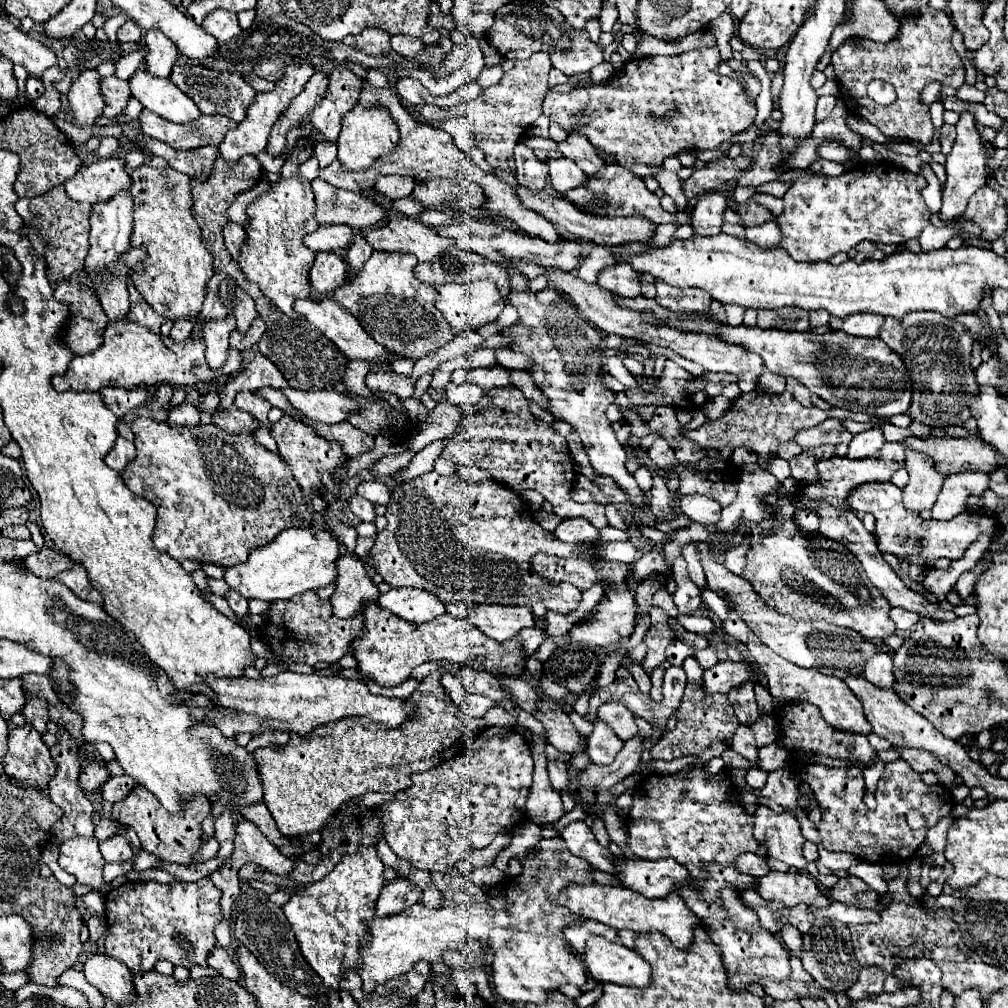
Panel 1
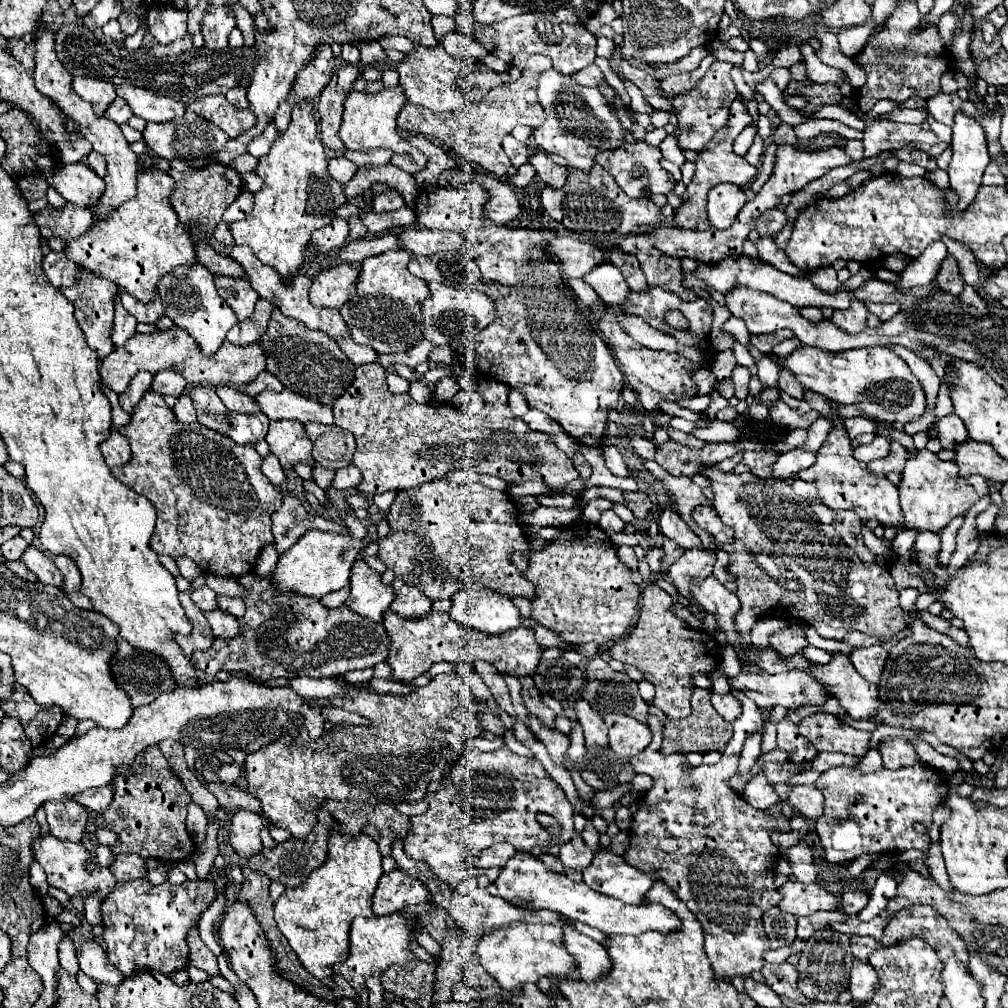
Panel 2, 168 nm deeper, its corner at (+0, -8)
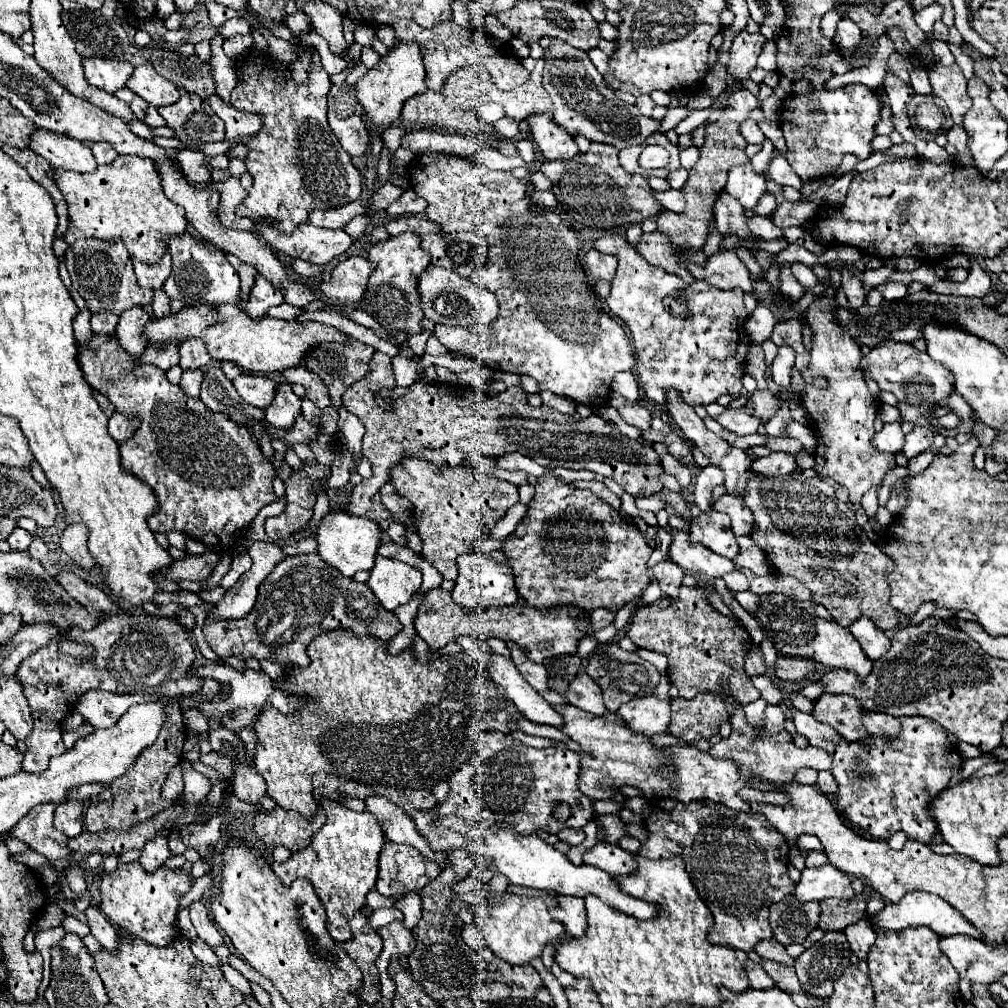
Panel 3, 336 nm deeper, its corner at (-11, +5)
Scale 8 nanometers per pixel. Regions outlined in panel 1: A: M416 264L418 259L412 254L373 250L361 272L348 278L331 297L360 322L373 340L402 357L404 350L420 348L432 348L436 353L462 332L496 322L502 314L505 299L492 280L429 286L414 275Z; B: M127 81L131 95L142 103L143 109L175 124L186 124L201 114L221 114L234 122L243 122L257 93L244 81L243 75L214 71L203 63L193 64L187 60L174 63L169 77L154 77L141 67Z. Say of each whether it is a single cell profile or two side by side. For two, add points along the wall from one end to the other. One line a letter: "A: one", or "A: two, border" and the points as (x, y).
A: two, border (436, 287), (435, 307), (443, 316), (444, 321), (457, 334)
B: two, border (169, 77), (186, 94), (202, 113)

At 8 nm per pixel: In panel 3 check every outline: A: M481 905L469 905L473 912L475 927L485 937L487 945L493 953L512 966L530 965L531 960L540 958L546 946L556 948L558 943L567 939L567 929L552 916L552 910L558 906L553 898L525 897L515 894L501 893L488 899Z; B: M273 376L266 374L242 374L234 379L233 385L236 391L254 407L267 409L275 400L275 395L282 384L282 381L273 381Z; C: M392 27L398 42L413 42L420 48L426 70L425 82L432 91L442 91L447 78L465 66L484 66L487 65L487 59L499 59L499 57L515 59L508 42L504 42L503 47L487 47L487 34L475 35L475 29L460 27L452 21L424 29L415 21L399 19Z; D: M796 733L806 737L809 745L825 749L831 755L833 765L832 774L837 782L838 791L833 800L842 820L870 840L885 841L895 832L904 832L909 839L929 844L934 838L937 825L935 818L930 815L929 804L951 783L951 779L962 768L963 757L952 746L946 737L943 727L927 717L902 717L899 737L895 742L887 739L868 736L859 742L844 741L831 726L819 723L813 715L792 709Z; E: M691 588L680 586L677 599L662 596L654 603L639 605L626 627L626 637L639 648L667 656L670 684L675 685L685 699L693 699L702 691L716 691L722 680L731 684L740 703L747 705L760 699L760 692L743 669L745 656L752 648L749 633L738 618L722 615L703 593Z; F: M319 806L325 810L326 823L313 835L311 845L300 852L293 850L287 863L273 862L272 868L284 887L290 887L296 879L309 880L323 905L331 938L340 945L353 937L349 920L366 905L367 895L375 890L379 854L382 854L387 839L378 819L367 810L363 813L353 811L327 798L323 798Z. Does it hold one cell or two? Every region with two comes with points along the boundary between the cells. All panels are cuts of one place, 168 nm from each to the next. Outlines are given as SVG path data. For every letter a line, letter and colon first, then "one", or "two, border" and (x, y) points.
A: one
B: one
C: one
D: one
E: one
F: one

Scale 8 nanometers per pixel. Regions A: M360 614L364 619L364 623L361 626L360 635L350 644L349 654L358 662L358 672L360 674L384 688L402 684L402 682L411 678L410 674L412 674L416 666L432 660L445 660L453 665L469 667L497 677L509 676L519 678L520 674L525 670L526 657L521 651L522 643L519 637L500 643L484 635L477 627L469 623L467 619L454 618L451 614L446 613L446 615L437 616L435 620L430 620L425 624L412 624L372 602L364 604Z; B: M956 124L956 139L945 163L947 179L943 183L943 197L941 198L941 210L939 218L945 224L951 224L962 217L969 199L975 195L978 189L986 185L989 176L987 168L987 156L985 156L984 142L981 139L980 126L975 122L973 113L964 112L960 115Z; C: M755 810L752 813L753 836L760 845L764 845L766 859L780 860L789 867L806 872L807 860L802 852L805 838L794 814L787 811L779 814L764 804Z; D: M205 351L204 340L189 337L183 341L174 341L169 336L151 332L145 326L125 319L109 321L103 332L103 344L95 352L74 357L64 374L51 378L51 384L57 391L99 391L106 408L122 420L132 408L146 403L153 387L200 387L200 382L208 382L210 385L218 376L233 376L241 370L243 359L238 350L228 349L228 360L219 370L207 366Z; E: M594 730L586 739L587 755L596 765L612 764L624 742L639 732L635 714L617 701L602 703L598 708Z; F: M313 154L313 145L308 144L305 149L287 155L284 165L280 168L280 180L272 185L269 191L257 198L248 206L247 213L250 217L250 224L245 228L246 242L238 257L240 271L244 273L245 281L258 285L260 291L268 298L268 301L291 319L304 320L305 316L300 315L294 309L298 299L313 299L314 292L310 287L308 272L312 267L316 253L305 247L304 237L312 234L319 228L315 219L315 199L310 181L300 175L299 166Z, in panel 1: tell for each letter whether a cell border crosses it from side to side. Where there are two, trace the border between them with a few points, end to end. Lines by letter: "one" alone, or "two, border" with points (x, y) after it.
A: one
B: one
C: one
D: two, border (98, 390), (106, 386), (124, 387), (127, 389), (143, 386), (149, 390)
E: two, border (596, 719), (602, 720), (624, 741)
F: one

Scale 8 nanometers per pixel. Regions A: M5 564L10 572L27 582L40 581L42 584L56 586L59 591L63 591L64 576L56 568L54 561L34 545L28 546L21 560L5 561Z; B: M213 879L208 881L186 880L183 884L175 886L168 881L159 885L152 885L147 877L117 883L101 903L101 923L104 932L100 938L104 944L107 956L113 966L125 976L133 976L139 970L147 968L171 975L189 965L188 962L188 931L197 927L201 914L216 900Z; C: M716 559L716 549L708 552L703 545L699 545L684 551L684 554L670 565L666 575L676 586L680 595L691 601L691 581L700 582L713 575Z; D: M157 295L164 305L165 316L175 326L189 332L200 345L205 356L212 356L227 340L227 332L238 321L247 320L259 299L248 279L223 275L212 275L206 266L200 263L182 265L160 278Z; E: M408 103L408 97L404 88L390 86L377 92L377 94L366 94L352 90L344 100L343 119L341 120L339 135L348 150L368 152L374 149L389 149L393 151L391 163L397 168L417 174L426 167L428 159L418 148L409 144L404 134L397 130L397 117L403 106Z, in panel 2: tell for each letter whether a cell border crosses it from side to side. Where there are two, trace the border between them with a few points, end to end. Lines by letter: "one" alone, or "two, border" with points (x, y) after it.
A: two, border (20, 562), (33, 573), (37, 580)
B: one
C: one
D: two, border (215, 275), (213, 282), (217, 293), (233, 311), (238, 320)
E: one

